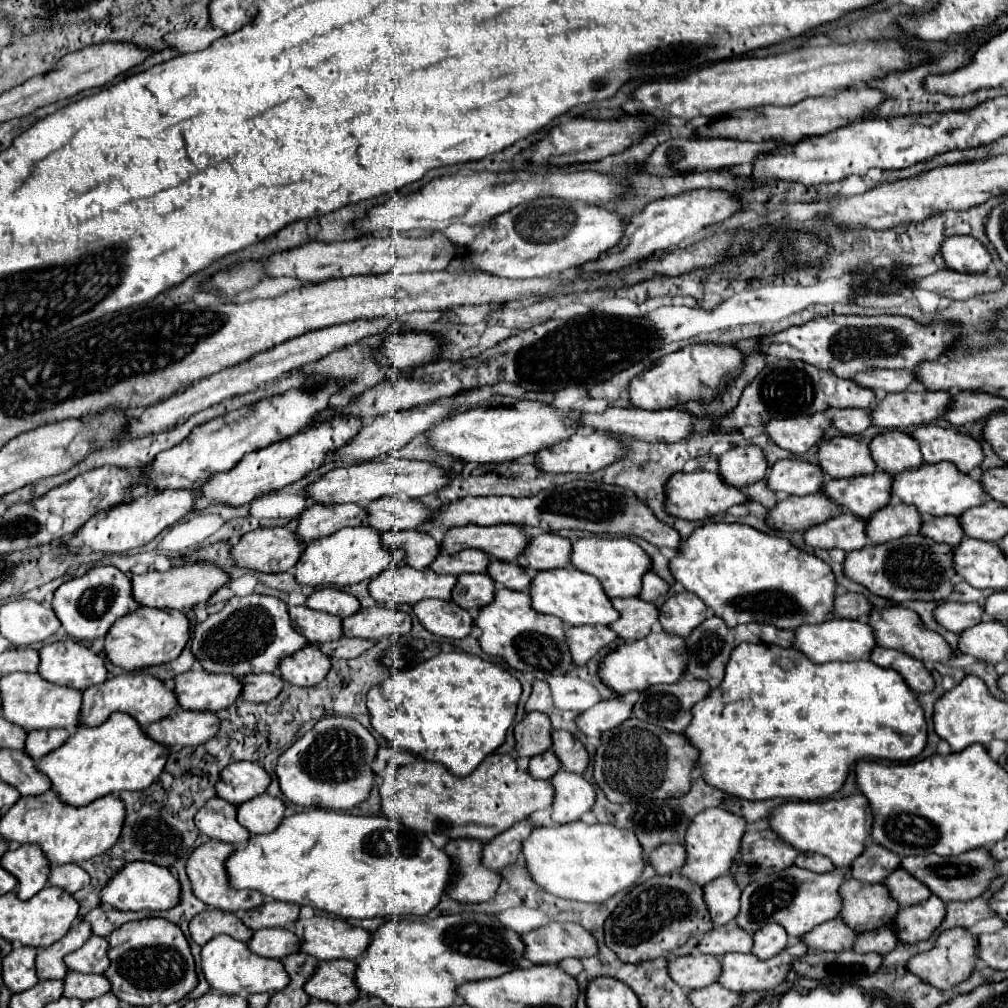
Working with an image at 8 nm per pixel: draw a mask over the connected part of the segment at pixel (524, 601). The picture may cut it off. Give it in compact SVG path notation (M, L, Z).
M499 589L493 603L479 609L475 617L475 627L481 629L479 643L485 653L497 655L509 667L529 673L535 679L545 679L549 675L565 675L571 671L573 659L565 639L565 625L553 615L537 613L531 607L531 597L525 591Z

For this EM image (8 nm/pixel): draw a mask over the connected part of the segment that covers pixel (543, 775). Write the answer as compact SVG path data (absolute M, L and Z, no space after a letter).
M545 751L537 757L533 757L529 763L529 773L539 779L551 779L559 769L561 769L561 761L557 759L557 755L553 751Z

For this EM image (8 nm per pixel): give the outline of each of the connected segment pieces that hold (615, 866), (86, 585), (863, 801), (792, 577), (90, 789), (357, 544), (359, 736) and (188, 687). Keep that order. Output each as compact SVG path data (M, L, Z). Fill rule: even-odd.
M583 821L533 829L529 841L523 845L523 855L527 859L527 869L537 885L557 897L583 903L603 903L615 893L633 887L645 869L643 847L631 829L619 829L615 825L587 825Z
M97 565L85 575L75 577L59 587L53 597L53 609L69 637L77 641L93 641L97 637L105 637L117 619L141 607L133 599L131 587L131 579L117 567Z
M863 793L843 797L843 799L825 799L825 801L789 801L771 813L771 829L783 841L797 847L799 851L821 853L821 855L829 857L835 867L849 867L853 863L853 859L857 859L865 851L867 843L871 841L871 827L873 827L873 813L871 813L869 801Z
M705 523L681 543L679 551L681 555L669 563L675 581L679 581L687 591L695 593L707 607L715 611L717 617L725 619L727 625L769 623L777 629L797 629L807 623L819 625L833 617L837 583L831 567L823 559L797 549L785 537L761 533L743 523Z
M113 713L103 725L81 725L59 749L45 755L37 767L51 779L61 801L79 807L109 793L147 789L157 781L167 759L169 747L153 741L129 713Z
M365 523L359 527L341 529L333 535L319 539L317 543L311 541L303 549L303 555L299 563L295 565L295 579L301 585L311 585L311 587L319 587L319 585L345 587L345 585L353 585L353 583L377 577L395 561L405 561L405 553L387 549L383 545L383 535Z
M325 717L311 731L299 737L277 761L275 773L283 795L303 807L353 809L363 803L375 783L373 761L377 759L377 741L353 717Z
M185 671L175 677L175 693L181 709L221 711L241 695L241 681L227 673Z

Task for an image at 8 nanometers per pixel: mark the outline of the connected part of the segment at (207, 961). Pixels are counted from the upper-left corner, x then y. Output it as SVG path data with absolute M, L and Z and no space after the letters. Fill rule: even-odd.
M229 935L213 937L201 951L203 959L203 973L211 985L211 989L227 993L227 995L253 995L253 993L269 993L283 989L289 985L289 975L279 959L267 959L249 951L243 941L235 941Z

